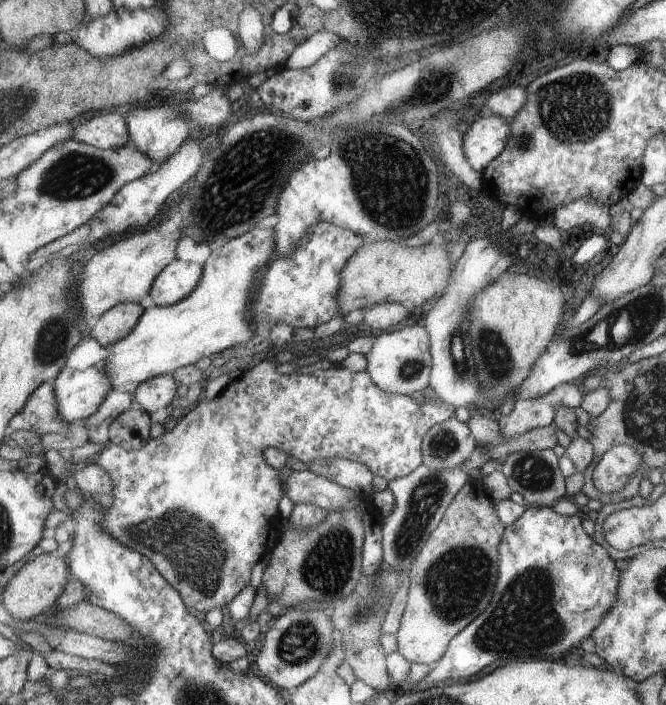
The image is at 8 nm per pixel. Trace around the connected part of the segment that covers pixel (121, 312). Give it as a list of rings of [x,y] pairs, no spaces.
[[[132,302],[117,304],[90,326],[89,334],[107,347],[127,337],[139,324],[145,311],[143,306]]]

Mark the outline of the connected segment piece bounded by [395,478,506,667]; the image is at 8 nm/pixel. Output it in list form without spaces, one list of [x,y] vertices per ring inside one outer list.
[[[471,479],[467,482],[467,485],[457,494],[454,502],[449,506],[443,521],[437,529],[431,534],[431,537],[425,542],[420,551],[419,557],[415,560],[414,566],[409,573],[410,586],[407,596],[407,606],[404,615],[401,618],[399,630],[397,632],[397,651],[404,657],[407,658],[411,663],[424,663],[430,667],[437,664],[441,658],[448,651],[449,644],[462,632],[465,628],[469,627],[488,607],[491,603],[492,597],[496,592],[496,585],[498,584],[499,576],[499,561],[500,561],[500,545],[503,540],[506,527],[500,520],[496,512],[496,506],[494,501],[489,497],[487,488],[484,486],[483,479]]]

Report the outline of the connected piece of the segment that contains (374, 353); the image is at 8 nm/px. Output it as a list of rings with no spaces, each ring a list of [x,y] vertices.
[[[405,326],[390,334],[381,334],[374,340],[372,350],[365,356],[365,371],[373,383],[387,393],[409,395],[422,392],[430,386],[432,374],[431,338],[423,326]]]

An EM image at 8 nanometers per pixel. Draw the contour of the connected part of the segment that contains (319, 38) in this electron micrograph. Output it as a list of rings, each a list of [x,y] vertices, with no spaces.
[[[319,31],[300,45],[288,59],[284,68],[291,70],[305,70],[314,66],[325,57],[333,48],[342,44],[342,38],[332,31]]]

